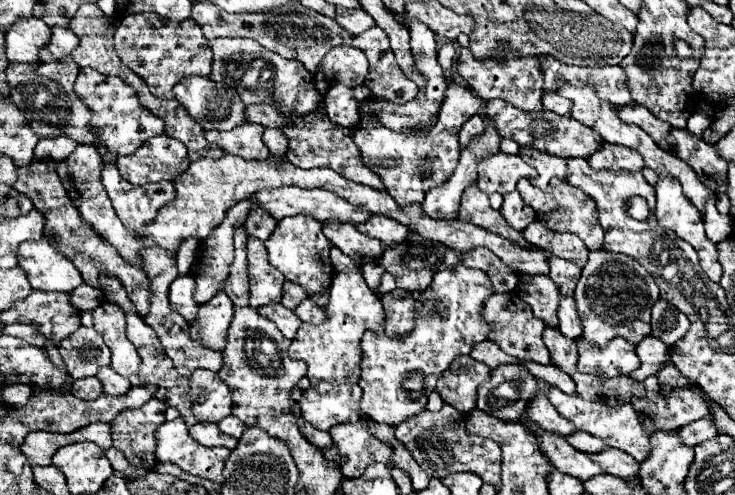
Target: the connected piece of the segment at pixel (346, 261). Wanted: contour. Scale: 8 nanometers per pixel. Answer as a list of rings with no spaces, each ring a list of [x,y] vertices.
[[[337,247],[331,249],[331,263],[333,263],[333,267],[335,267],[337,273],[357,266],[347,255],[343,255]]]

